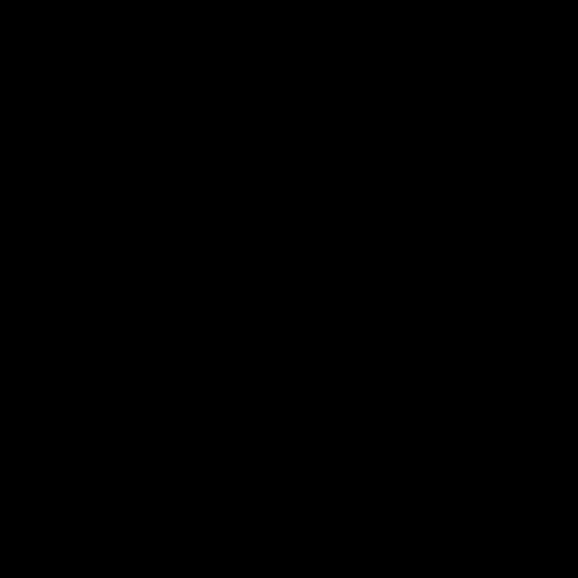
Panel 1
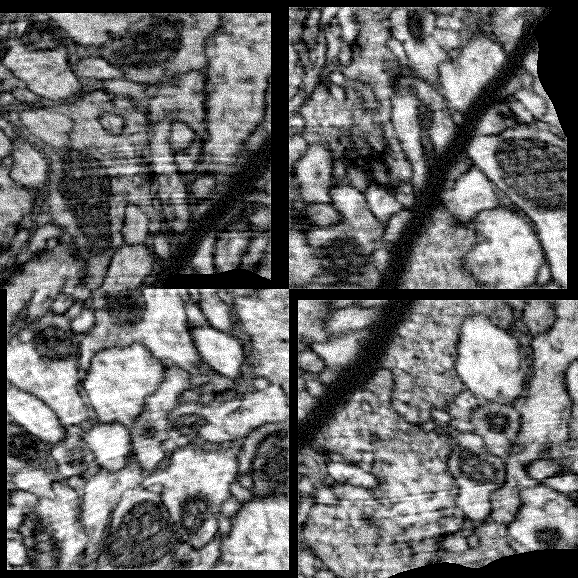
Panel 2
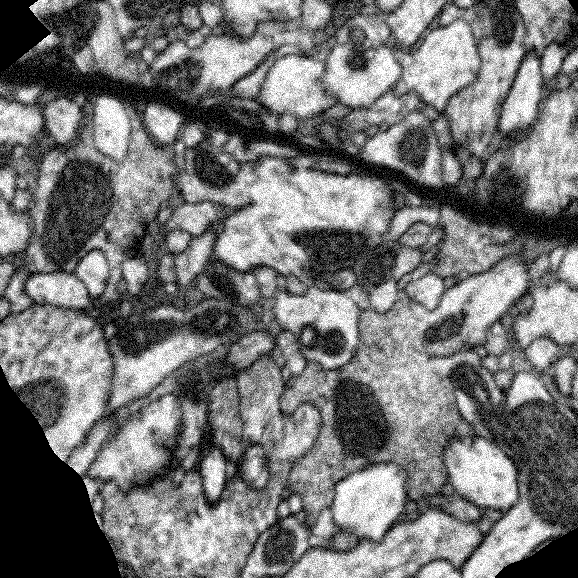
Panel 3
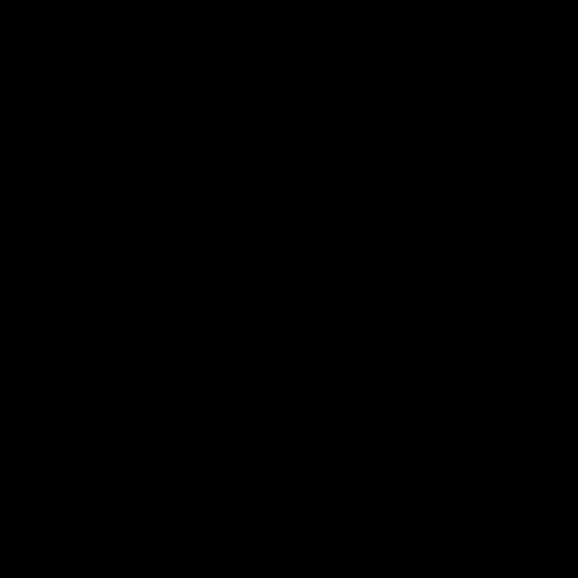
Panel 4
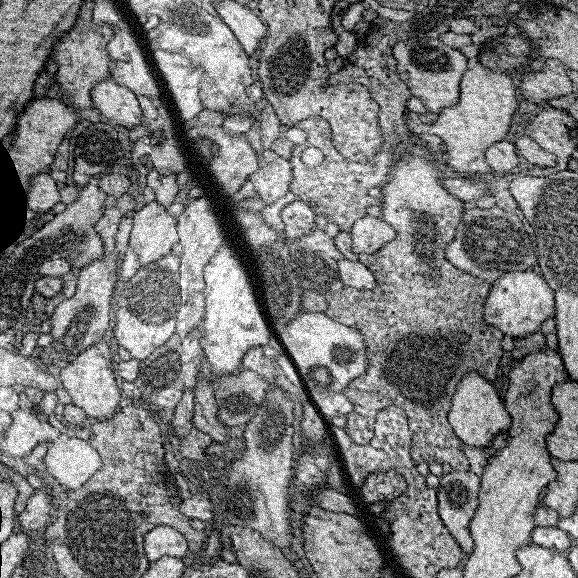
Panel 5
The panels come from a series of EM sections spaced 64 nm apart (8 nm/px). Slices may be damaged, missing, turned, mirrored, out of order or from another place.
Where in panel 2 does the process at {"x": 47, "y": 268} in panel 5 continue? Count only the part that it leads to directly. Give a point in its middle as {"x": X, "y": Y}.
{"x": 15, "y": 554}

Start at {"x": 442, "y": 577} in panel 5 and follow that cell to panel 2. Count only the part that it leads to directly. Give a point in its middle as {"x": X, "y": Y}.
{"x": 455, "y": 543}

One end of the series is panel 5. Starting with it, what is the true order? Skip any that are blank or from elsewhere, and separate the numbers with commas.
5, 3, 2

